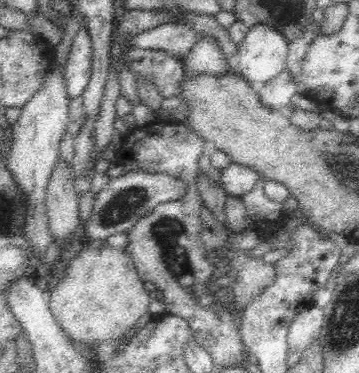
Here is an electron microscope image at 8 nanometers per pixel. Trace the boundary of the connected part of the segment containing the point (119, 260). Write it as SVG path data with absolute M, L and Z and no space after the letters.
M98 241L85 242L82 250L65 268L62 267L61 274L51 286L49 309L63 333L76 345L81 343L89 348L108 341L119 341L148 312L151 302L144 284L129 253L111 248L106 241L103 246Z

